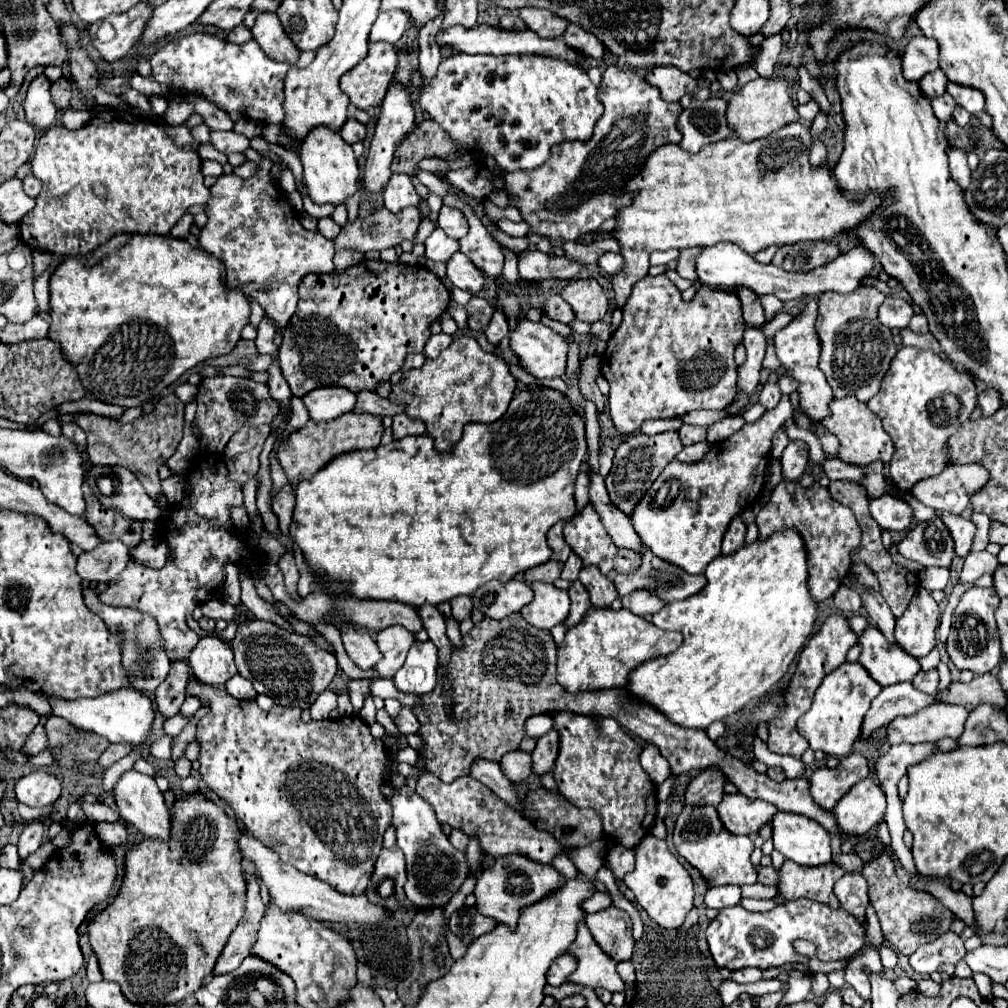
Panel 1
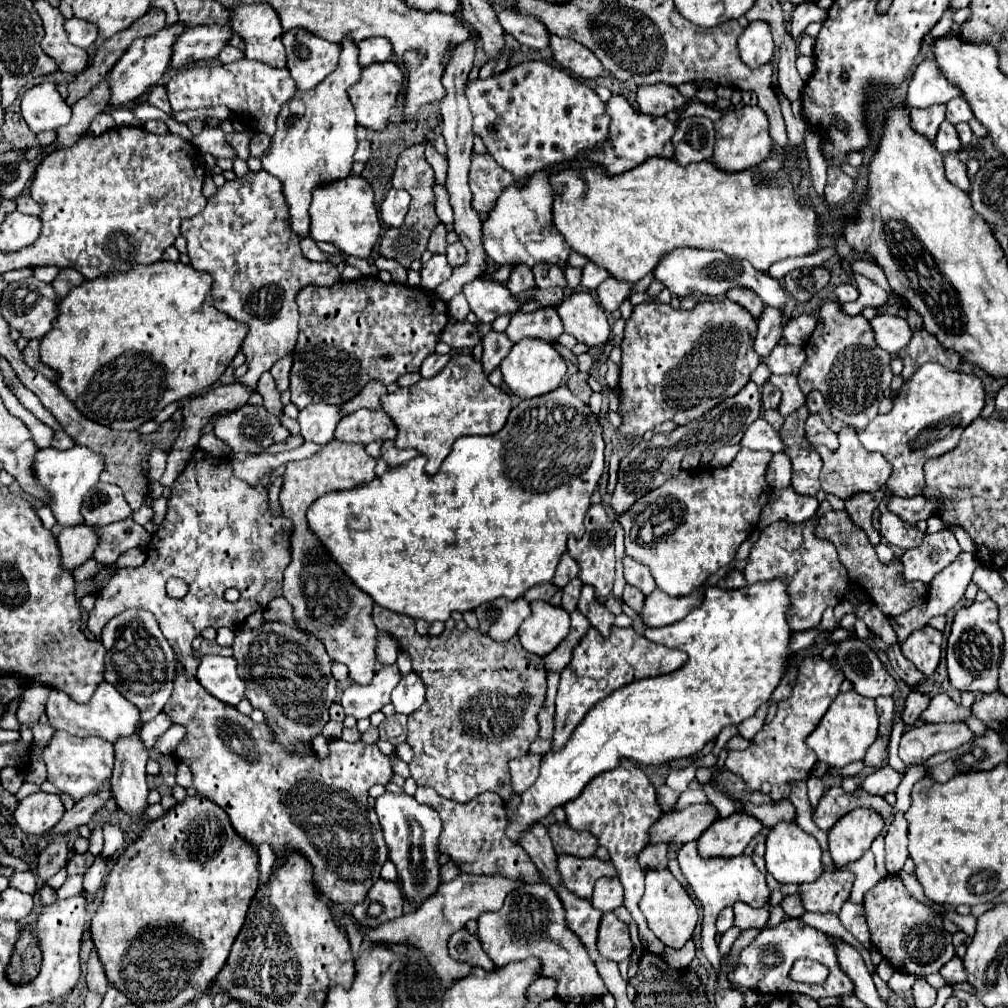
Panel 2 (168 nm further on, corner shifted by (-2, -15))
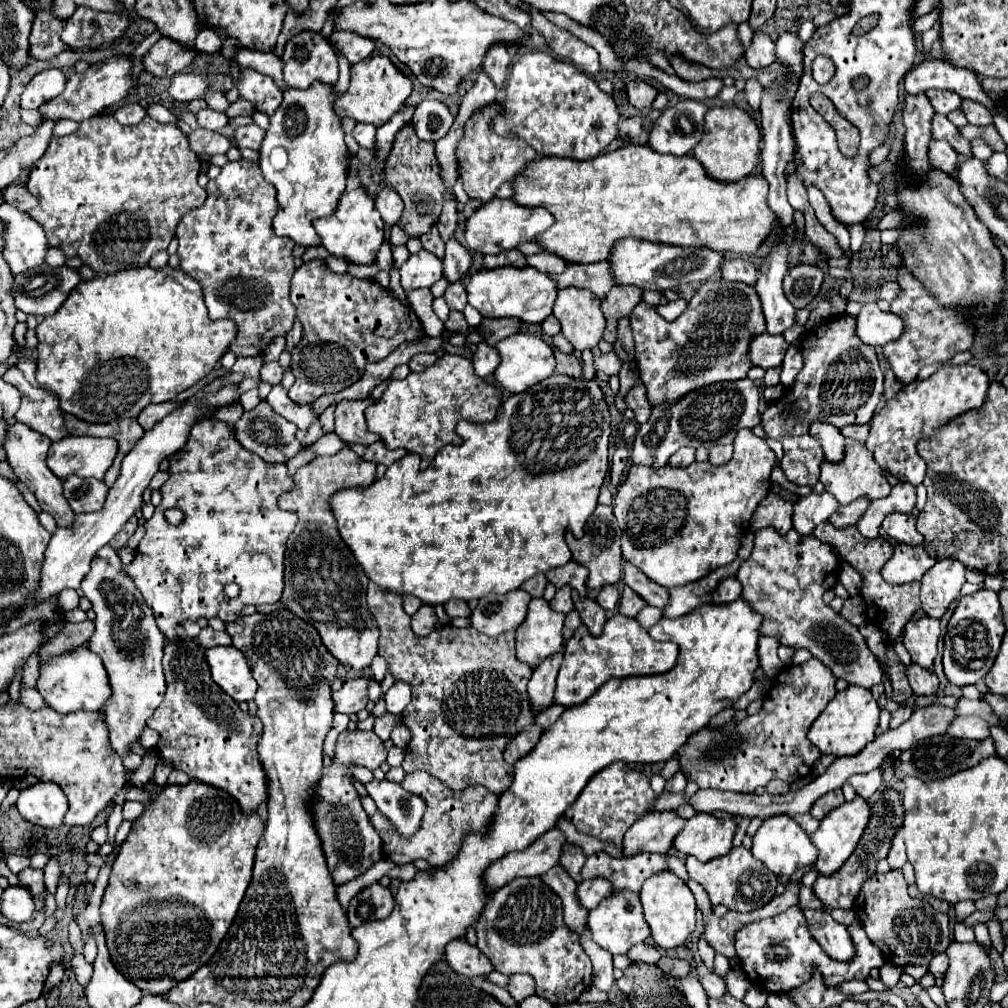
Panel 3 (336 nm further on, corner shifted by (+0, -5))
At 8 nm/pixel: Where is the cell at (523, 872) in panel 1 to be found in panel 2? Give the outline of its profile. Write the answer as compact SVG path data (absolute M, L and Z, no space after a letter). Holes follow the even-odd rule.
M525 883L507 895L501 911L481 915L477 937L495 967L503 967L509 961L537 957L541 961L539 975L557 981L557 997L563 1003L587 1005L601 999L601 995L607 991L587 955L587 949L583 943L579 943L579 937L569 931L561 899L551 887L547 887L547 883Z

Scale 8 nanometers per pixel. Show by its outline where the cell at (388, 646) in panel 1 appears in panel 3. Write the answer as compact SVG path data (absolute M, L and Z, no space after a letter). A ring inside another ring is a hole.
M355 677L343 683L343 687L333 693L333 701L335 701L335 711L339 713L357 713L361 709L365 709L369 697L367 697L367 689L369 683L373 683L373 677Z

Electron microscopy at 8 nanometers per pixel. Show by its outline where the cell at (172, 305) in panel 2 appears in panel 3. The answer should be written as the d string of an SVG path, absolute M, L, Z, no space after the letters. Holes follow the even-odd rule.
M133 267L113 275L81 281L57 313L37 325L37 381L57 393L61 409L89 423L111 423L137 417L147 405L163 403L193 387L217 367L237 335L231 319L213 321L207 315L201 285L179 267Z

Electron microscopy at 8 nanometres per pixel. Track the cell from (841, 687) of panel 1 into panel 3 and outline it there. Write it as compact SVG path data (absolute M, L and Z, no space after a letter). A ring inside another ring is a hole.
M849 685L845 691L839 691L825 711L813 721L807 737L813 745L819 747L821 753L843 757L859 753L867 743L875 739L875 729L879 725L879 705L871 697L871 691L859 685Z

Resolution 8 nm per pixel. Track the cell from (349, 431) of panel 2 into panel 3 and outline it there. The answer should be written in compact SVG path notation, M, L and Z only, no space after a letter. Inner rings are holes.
M373 399L367 401L341 401L335 407L335 433L339 439L347 445L363 443L371 445L379 437L375 433L369 433L365 423L365 409L373 403Z

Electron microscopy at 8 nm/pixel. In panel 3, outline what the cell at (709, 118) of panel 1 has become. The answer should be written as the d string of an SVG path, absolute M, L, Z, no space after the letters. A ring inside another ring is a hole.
M679 101L675 107L663 111L663 115L655 121L655 127L649 135L649 147L657 153L671 153L677 157L689 155L703 137L703 123L705 123L707 107L701 101Z

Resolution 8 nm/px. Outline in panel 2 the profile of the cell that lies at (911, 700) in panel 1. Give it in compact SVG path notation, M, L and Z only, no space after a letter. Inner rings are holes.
M945 693L935 695L927 711L921 713L921 719L927 723L951 723L951 721L965 721L971 717L971 709L953 703Z

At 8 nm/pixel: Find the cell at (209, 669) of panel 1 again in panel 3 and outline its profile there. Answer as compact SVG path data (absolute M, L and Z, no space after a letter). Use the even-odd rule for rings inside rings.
M233 645L229 647L213 647L205 651L205 659L211 671L213 681L235 701L251 701L257 683L251 675L251 667L245 659L245 655L235 649Z

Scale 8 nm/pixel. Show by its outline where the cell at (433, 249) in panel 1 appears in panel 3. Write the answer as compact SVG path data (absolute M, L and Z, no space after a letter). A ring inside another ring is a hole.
M421 249L399 267L399 273L401 273L401 285L405 291L417 289L417 287L431 287L435 281L443 277L443 263L437 255Z

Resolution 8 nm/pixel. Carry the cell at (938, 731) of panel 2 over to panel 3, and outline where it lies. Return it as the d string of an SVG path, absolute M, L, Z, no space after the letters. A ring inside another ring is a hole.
M955 717L947 729L947 735L963 739L985 739L989 737L989 725L981 717Z

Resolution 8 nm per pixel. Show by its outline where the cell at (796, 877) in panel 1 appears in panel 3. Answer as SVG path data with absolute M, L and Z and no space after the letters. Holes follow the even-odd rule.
M885 789L881 795L877 795L875 799L869 799L869 805L871 805L871 819L869 819L869 825L855 849L855 853L845 861L845 865L835 871L833 875L819 875L815 885L813 885L813 891L817 893L817 897L821 899L823 905L827 907L851 907L855 897L859 895L861 891L861 885L865 883L867 877L871 877L875 873L875 863L883 857L887 857L889 853L889 843L891 843L891 837L895 833L895 829L901 825L903 821L903 803L901 803L901 793L897 791L891 791L891 789Z

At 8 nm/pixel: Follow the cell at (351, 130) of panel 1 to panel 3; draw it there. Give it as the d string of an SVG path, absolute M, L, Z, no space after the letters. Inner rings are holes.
M357 123L353 129L353 137L361 147L375 147L375 125L369 123Z

